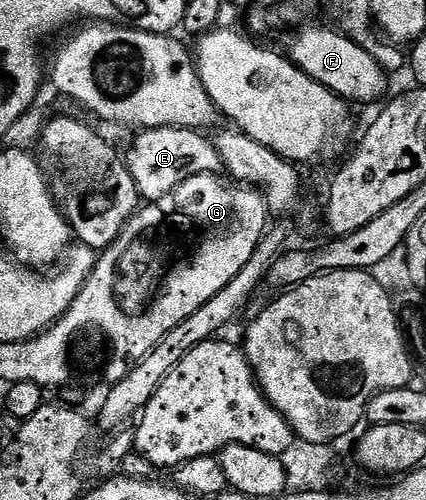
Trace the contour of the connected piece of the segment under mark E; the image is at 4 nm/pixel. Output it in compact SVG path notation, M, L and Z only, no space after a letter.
M166 126L156 130L140 129L136 134L139 135L132 140L131 147L125 150L125 161L144 203L154 204L170 198L182 182L193 176L219 174L223 170L223 161L212 139L198 130Z

